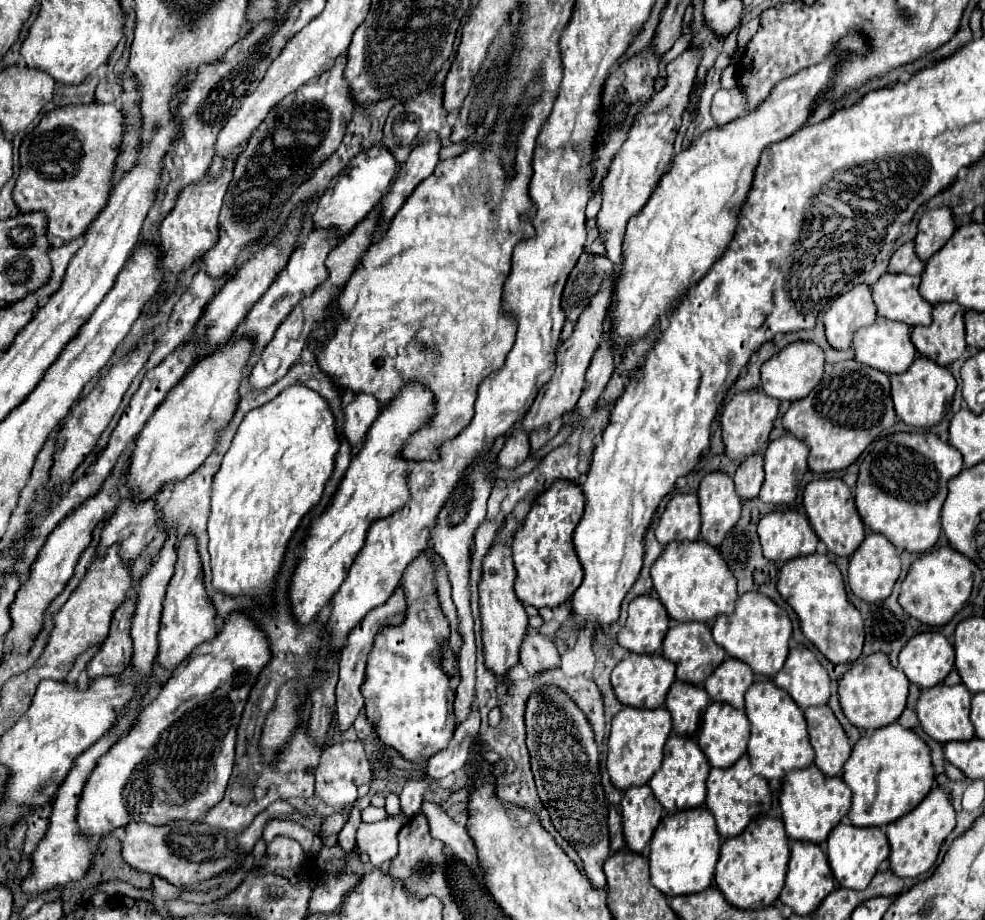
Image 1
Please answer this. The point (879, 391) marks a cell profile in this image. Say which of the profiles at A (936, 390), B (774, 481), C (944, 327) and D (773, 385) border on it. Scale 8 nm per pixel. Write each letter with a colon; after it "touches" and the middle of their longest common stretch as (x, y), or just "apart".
A: touches (891, 398)
B: touches (802, 441)
C: apart
D: touches (812, 388)

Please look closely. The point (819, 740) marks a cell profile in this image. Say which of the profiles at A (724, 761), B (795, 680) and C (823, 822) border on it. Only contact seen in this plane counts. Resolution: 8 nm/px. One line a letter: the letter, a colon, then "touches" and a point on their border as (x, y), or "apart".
A: apart
B: touches (815, 705)
C: touches (824, 772)

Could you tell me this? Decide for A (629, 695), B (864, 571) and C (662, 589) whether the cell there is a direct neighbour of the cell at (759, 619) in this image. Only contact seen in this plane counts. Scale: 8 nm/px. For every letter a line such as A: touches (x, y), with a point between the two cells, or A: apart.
A: apart
B: apart
C: touches (726, 614)

